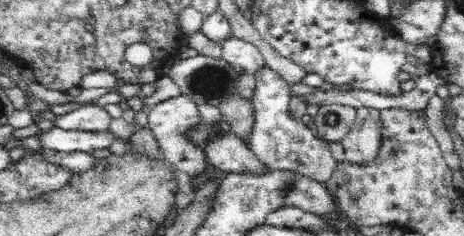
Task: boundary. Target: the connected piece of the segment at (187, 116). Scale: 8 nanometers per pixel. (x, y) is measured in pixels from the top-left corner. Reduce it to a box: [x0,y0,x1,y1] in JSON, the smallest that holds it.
[147,94,209,177]

